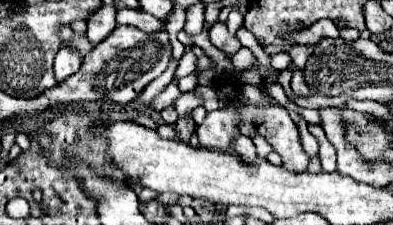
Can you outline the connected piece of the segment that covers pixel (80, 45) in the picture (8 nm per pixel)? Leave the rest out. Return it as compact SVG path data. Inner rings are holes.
M77 34L77 36L73 36L73 40L69 40L69 46L71 46L73 50L77 50L81 58L85 58L85 56L93 50L93 44L87 40L85 34Z

